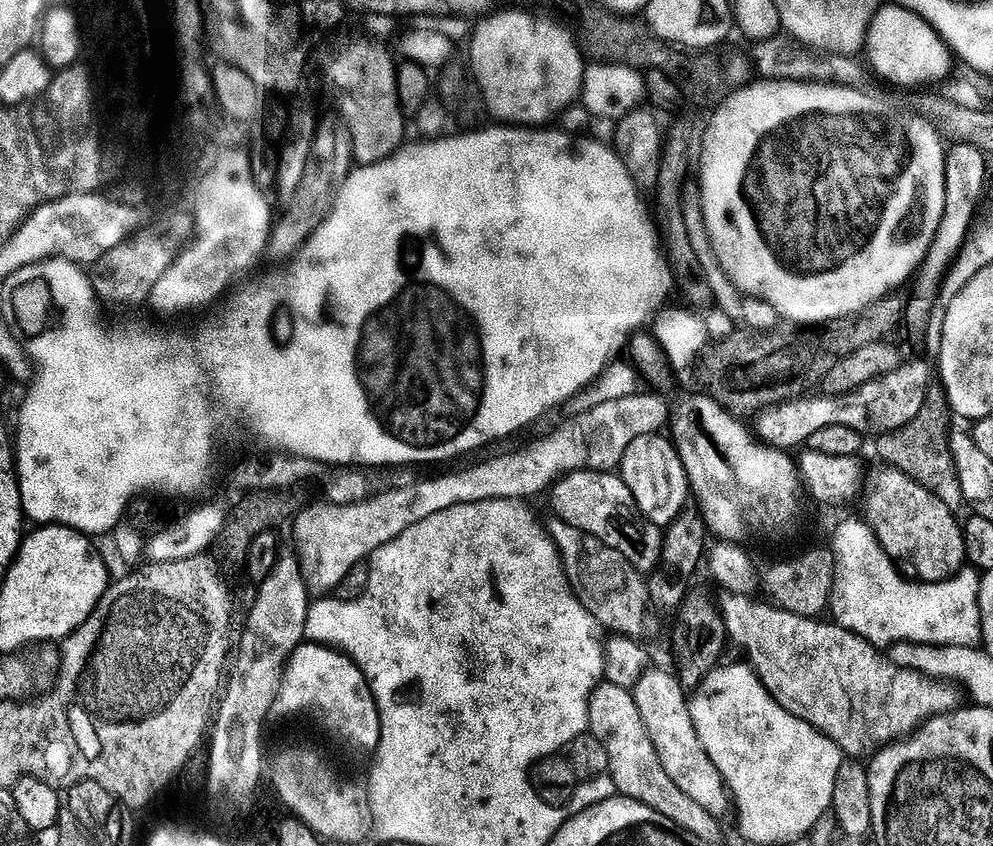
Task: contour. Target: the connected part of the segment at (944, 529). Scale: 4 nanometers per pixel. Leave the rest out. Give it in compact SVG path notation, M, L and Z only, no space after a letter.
M892 474L869 494L862 516L872 527L882 550L886 550L893 561L908 562L919 581L937 584L964 571L968 559L961 521L956 521L952 514L953 509L940 501L935 493L909 476Z

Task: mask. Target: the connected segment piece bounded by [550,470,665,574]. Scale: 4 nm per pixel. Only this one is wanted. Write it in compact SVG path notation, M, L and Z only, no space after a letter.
M579 470L562 475L550 489L552 495L552 508L557 521L564 521L572 527L576 527L582 532L589 532L594 538L601 541L608 548L613 548L622 558L626 558L632 567L641 573L648 574L661 563L661 552L663 550L664 535L662 528L649 523L637 511L635 498L631 496L621 475L615 471L600 472L601 470Z

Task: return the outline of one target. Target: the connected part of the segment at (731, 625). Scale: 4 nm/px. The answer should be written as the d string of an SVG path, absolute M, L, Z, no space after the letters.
M728 594L725 595L725 597L724 604L722 600L722 615L724 625L728 631L729 641L731 641L733 645L736 643L737 646L748 655L748 657L746 657L747 663L751 665L753 671L756 672L756 676L761 680L762 686L766 688L773 699L784 707L789 714L796 716L799 721L812 724L817 731L831 739L833 743L841 749L845 757L871 757L881 746L887 746L893 742L899 742L911 737L912 733L915 732L920 725L926 723L928 720L934 719L935 716L942 716L947 712L956 711L958 705L961 703L960 696L952 689L955 687L953 687L951 683L925 676L923 673L916 672L914 669L903 668L902 666L892 664L891 661L888 660L887 655L885 655L877 645L871 644L868 640L864 640L856 632L846 630L838 623L829 622L827 619L824 621L824 618L799 616L793 612L788 612L785 608L781 608L772 602L767 604L764 600L747 600L747 595L744 594Z

